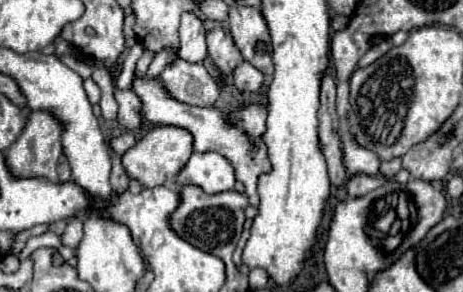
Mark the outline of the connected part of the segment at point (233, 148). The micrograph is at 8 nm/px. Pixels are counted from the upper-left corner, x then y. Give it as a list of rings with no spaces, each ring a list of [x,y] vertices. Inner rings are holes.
[[[135,75],[133,83],[131,83],[131,91],[135,91],[135,95],[141,101],[141,115],[143,119],[155,123],[155,125],[173,125],[173,127],[183,127],[193,135],[193,149],[199,153],[205,151],[215,151],[219,155],[223,155],[237,171],[237,181],[241,181],[245,185],[245,193],[249,197],[249,203],[253,207],[259,207],[259,195],[257,195],[257,179],[259,175],[263,175],[265,171],[271,171],[269,167],[269,155],[265,151],[265,147],[261,143],[257,151],[253,151],[253,141],[237,127],[233,127],[225,115],[215,109],[215,107],[193,107],[187,103],[181,103],[177,99],[173,99],[169,95],[169,91],[165,91],[165,85],[161,83],[159,77],[153,79],[145,79],[145,75]]]

